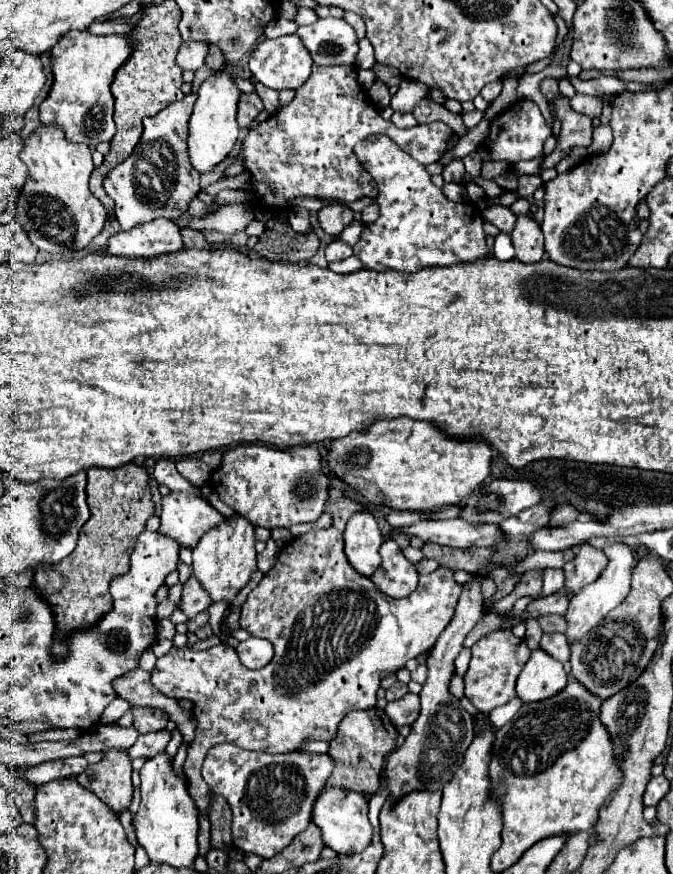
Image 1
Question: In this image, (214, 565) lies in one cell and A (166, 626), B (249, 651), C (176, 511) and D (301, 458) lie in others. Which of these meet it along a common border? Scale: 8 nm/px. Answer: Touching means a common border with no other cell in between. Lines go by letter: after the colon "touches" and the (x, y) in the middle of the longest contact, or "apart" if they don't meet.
A: apart
B: apart
C: touches (205, 532)
D: touches (246, 517)

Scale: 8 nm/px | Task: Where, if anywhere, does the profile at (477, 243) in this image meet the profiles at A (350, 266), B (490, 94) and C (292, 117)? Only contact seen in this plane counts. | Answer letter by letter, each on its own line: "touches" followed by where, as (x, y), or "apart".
A: touches (359, 259)
B: apart
C: touches (397, 146)

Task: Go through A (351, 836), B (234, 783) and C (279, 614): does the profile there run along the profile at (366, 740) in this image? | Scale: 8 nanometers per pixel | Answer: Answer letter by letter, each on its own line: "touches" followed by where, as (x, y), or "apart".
A: touches (346, 788)
B: touches (332, 768)
C: touches (345, 717)

